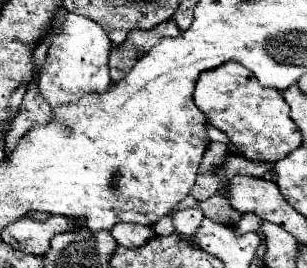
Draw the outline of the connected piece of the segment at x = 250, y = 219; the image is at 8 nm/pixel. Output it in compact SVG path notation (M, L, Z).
M242 213L240 221L232 227L234 233L240 237L240 235L246 235L250 231L262 231L262 219L254 213Z

